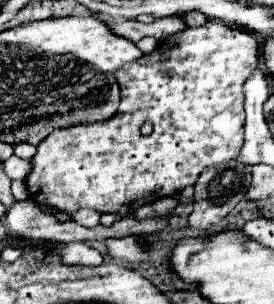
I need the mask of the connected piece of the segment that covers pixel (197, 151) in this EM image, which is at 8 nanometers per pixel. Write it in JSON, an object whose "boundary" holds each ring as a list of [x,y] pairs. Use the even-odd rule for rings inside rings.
{"boundary":[[[207,21],[201,27],[187,27],[159,41],[157,47],[161,49],[155,49],[149,55],[143,55],[139,61],[123,65],[115,71],[121,100],[133,99],[139,105],[135,113],[115,115],[109,121],[57,129],[53,135],[41,141],[35,157],[31,159],[31,175],[27,177],[29,197],[33,201],[47,203],[71,215],[81,207],[89,207],[99,213],[129,215],[131,205],[145,205],[157,197],[171,197],[183,191],[187,185],[195,185],[205,167],[227,163],[239,155],[245,141],[243,83],[257,69],[257,39],[241,27],[231,27],[221,21]],[[145,121],[153,123],[153,133],[149,137],[143,137],[139,131]]]}

